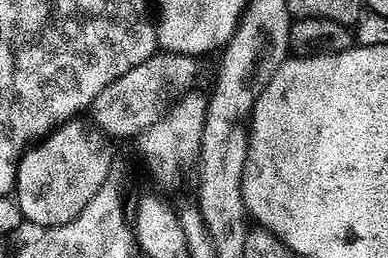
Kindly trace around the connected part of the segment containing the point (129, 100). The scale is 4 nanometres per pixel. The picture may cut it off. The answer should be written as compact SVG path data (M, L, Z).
M167 52L151 54L145 62L130 68L130 72L118 76L106 88L102 88L102 92L98 92L90 107L90 115L92 114L93 120L97 122L93 123L113 139L114 137L135 139L143 135L144 131L150 129L160 119L162 113L160 101L163 98L175 99L189 93L193 87L192 62L193 59L186 54Z

